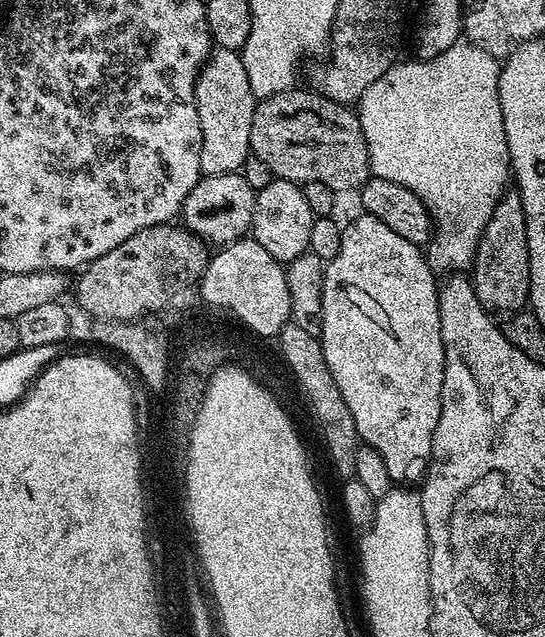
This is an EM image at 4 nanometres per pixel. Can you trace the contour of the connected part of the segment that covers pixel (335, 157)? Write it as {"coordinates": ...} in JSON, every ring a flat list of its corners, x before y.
{"coordinates":[[301,86,272,94,255,103,250,130,250,151,253,156,260,158,260,162,264,162,264,166,268,166,271,177,293,180,299,186,319,180,336,194,361,189,372,175,368,146,364,142,364,130,358,121,357,111,353,107,328,99,321,91,309,92]]}

